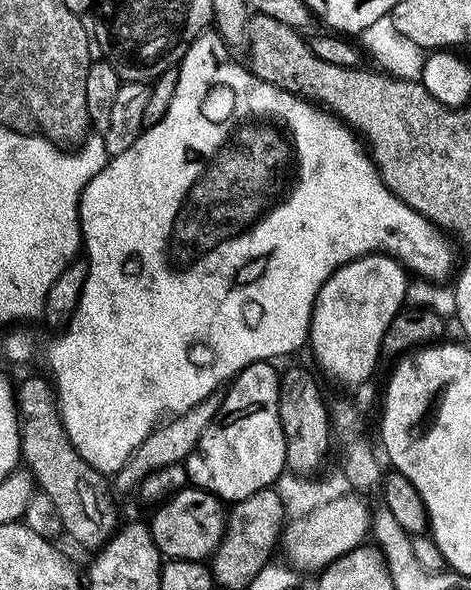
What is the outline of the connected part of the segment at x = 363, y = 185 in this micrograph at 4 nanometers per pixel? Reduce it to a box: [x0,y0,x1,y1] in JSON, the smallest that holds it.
[46,32,455,476]

